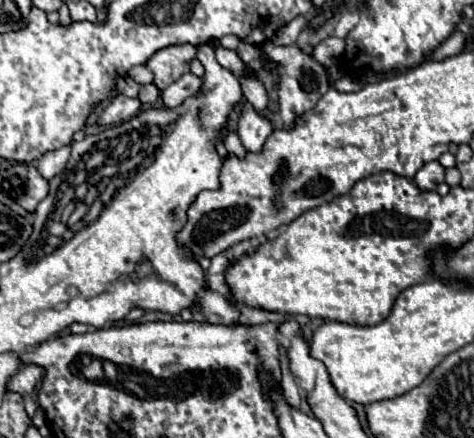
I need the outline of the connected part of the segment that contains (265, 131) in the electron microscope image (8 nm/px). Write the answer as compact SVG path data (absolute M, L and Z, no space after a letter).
M245 103L243 115L241 115L239 125L237 125L237 133L239 133L239 139L245 147L245 151L247 153L261 153L271 131L273 129L271 129L269 119L253 113L253 107L249 103Z

